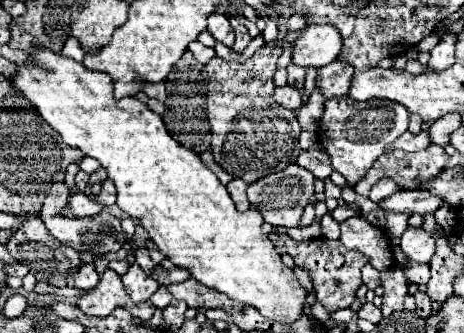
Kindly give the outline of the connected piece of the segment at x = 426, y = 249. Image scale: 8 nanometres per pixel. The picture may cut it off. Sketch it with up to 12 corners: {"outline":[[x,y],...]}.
{"outline":[[407,228],[399,246],[409,260],[429,264],[433,238],[421,228]]}

